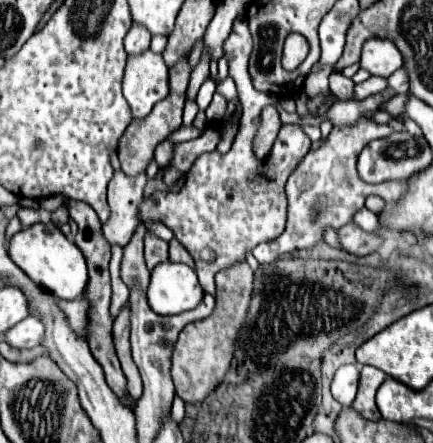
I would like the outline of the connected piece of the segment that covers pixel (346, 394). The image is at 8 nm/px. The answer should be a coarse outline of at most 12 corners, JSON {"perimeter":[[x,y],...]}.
{"perimeter":[[360,368],[336,370],[332,396],[346,408],[354,402]]}

